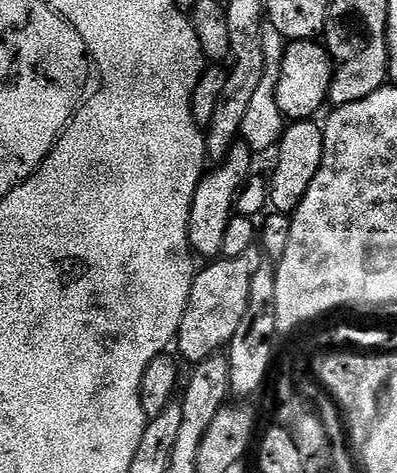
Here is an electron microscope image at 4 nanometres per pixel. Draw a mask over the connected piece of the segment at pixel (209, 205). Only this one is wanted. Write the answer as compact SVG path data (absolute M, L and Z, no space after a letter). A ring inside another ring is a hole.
M238 142L233 145L225 160L216 165L213 173L202 175L201 185L195 190L195 198L191 202L191 214L189 215L189 247L198 257L217 258L223 250L223 238L227 234L227 222L235 214L237 196L245 186L254 171L254 153L248 144Z

